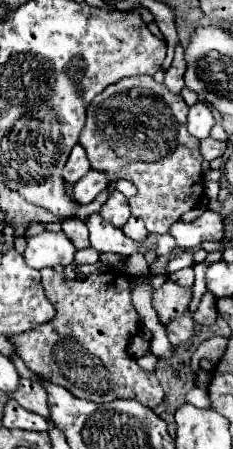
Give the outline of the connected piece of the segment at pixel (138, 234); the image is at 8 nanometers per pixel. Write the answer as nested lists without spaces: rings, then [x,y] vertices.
[[[130,216],[130,220],[122,226],[122,232],[132,240],[144,240],[148,234],[144,222],[140,218],[134,218],[134,216]]]

